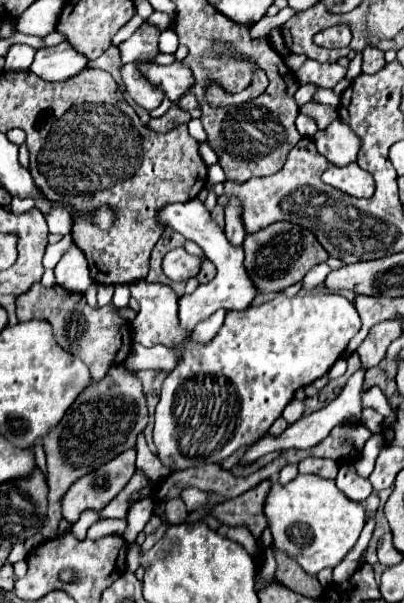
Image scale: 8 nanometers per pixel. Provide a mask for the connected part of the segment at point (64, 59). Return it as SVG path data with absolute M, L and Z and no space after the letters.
M63 40L61 44L53 48L43 48L35 54L35 60L31 64L31 72L35 72L39 78L49 82L61 82L67 80L81 70L85 70L89 64L85 54L79 54L69 40Z

